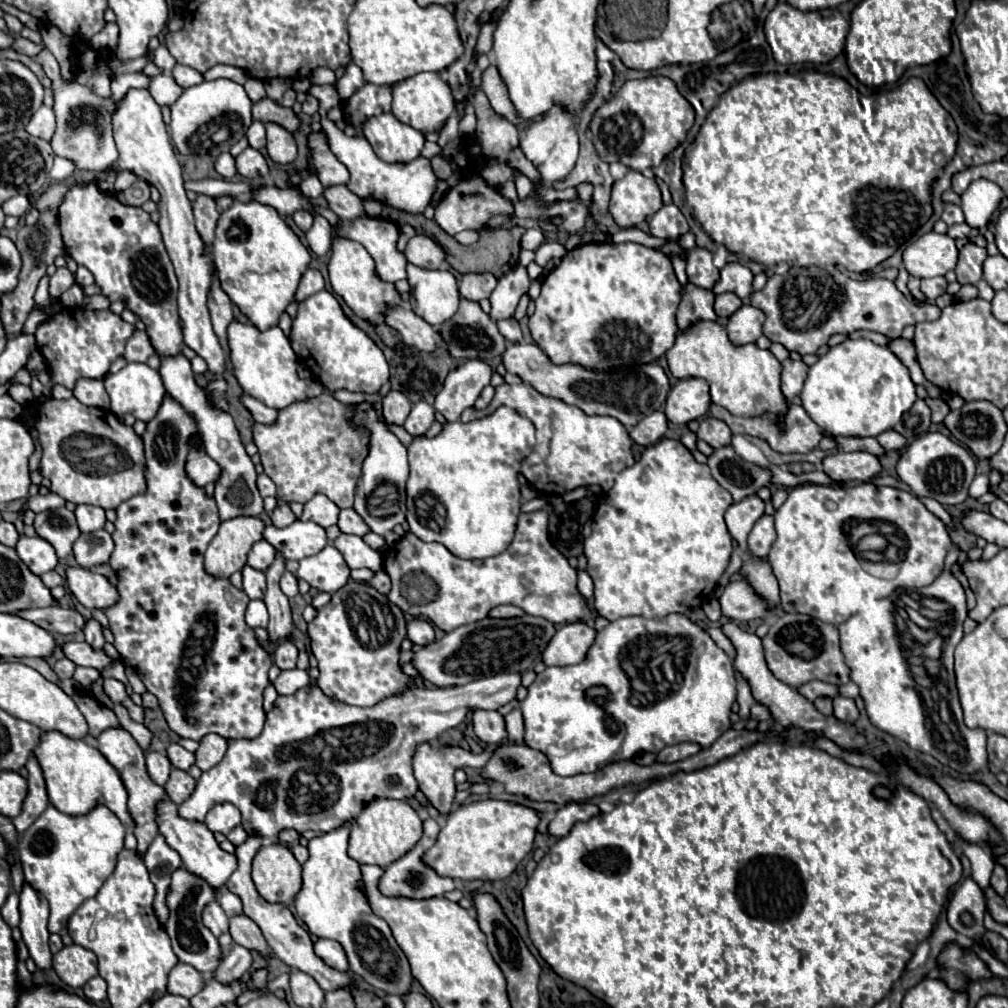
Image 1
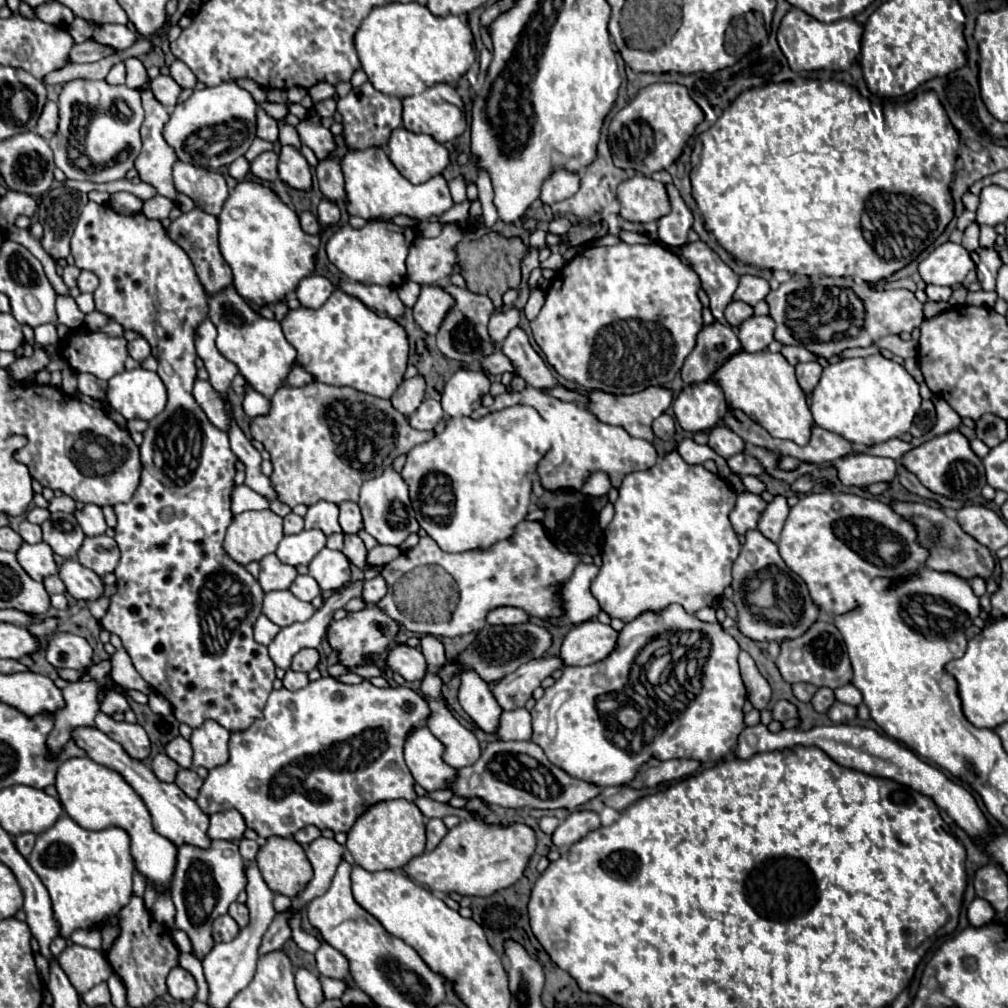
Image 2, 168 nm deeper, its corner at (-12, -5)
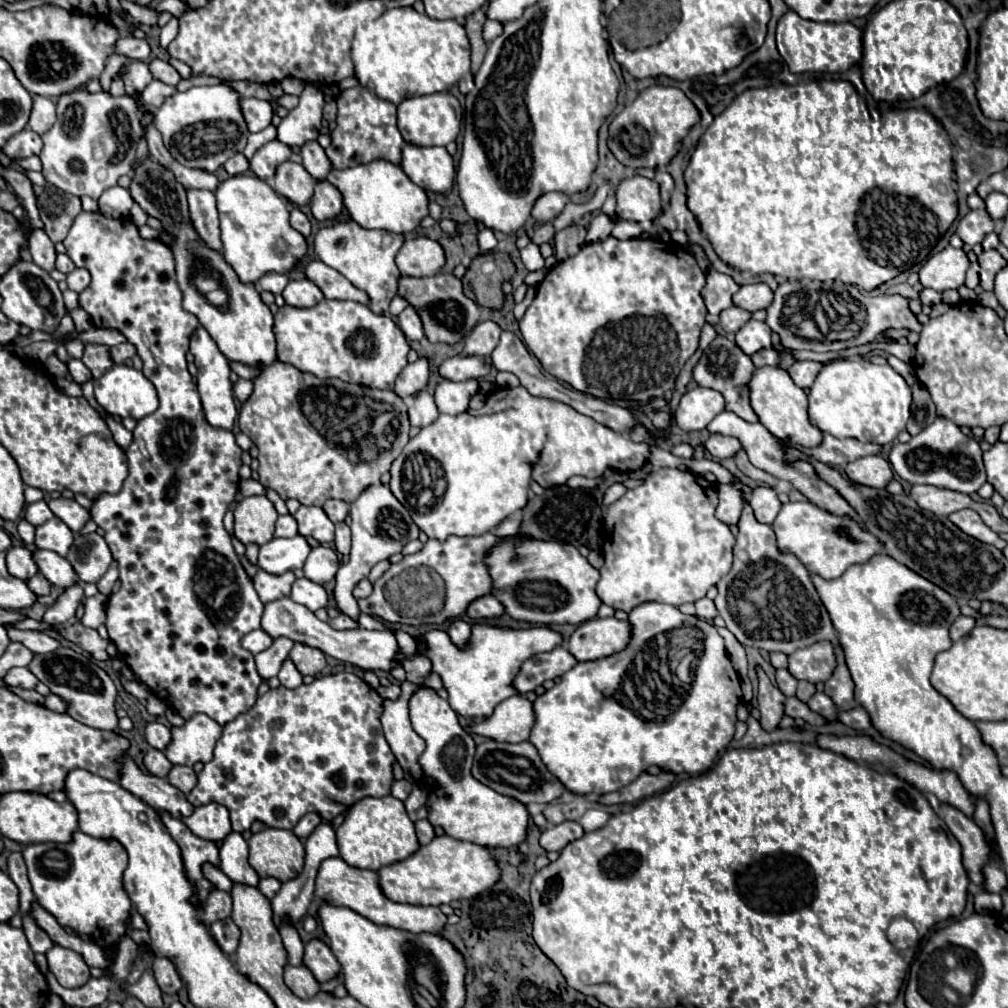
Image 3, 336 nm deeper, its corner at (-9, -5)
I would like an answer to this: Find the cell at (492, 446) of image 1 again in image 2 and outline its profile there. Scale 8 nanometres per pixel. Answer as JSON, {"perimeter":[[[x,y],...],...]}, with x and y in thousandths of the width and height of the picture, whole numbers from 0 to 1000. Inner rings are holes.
{"perimeter":[[[509,402],[477,416],[443,414],[441,428],[432,430],[426,438],[412,441],[412,445],[404,449],[404,457],[398,467],[400,477],[406,481],[412,515],[443,549],[483,545],[483,541],[499,537],[499,533],[505,533],[507,525],[511,525],[511,521],[521,515],[527,499],[525,471],[531,469],[533,459],[545,445],[545,424],[541,416],[525,402]]]}

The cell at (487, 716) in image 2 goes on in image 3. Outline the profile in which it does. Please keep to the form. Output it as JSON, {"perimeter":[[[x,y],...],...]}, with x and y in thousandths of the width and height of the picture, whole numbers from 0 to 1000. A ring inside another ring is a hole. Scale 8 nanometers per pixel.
{"perimeter":[[[454,614],[454,616],[448,616],[448,618],[446,618],[444,630],[446,630],[448,638],[450,638],[454,644],[462,644],[462,642],[464,642],[464,636],[466,636],[466,632],[468,632],[468,624],[466,624],[464,616]]]}

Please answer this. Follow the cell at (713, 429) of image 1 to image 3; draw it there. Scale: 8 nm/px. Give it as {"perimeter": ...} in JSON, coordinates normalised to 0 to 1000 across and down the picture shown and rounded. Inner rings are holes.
{"perimeter":[[[706,430],[702,436],[700,436],[700,445],[706,453],[710,455],[716,455],[716,453],[728,453],[732,447],[734,447],[734,438],[730,434],[720,434],[720,432],[712,432],[712,430]]]}

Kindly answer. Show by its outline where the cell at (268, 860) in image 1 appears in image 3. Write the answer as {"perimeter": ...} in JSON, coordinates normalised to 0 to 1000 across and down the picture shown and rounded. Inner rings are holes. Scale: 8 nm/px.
{"perimeter":[[[260,822],[246,834],[248,858],[258,870],[272,870],[276,874],[288,874],[302,862],[302,838],[284,822]]]}

